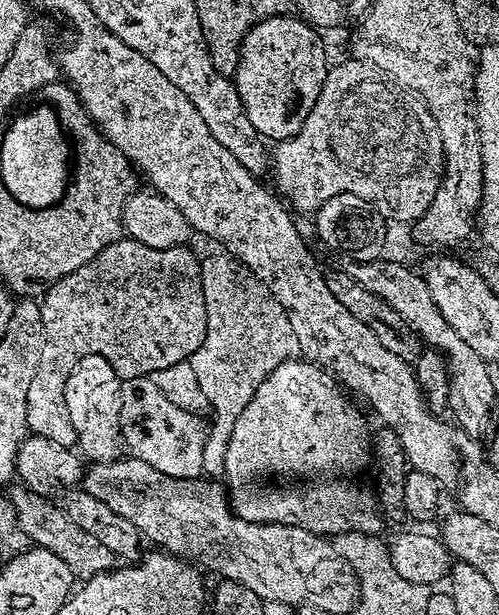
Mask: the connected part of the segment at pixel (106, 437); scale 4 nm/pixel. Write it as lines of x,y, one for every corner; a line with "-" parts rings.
99,354
84,356
66,377
64,414
65,417
66,414
70,417
70,426
74,429
75,436
78,437
77,449
87,459
90,457
90,460
106,460
123,449
120,437
122,381
123,379
119,378
112,368
112,364
108,364
108,360

